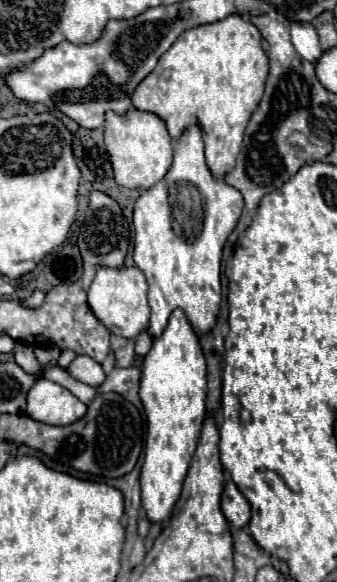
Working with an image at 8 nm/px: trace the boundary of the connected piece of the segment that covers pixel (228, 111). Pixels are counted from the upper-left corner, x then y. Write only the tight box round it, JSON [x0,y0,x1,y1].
[131,16,269,180]

